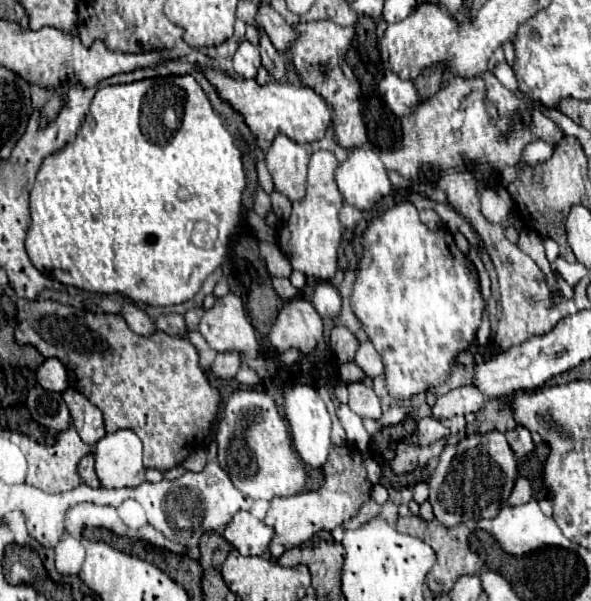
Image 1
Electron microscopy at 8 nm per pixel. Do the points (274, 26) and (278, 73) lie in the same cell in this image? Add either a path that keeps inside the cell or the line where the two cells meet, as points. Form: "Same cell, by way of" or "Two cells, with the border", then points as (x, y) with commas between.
Two cells, with the border (262, 31), (264, 31), (269, 36), (269, 39), (273, 42), (275, 49), (277, 49), (279, 53), (286, 53)

